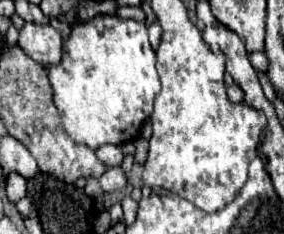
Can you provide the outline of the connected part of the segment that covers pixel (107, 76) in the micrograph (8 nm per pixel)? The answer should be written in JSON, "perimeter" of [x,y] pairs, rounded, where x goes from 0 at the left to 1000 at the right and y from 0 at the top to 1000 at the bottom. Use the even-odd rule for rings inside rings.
{"perimeter":[[[335,68],[313,94],[271,94],[250,162],[222,188],[222,248],[173,291],[173,342],[194,393],[194,453],[215,487],[229,564],[278,615],[349,632],[363,615],[433,615],[475,598],[511,504],[532,496],[539,427],[560,393],[560,325],[546,299],[546,222],[532,214],[518,120],[482,85],[426,85],[412,68]]]}

